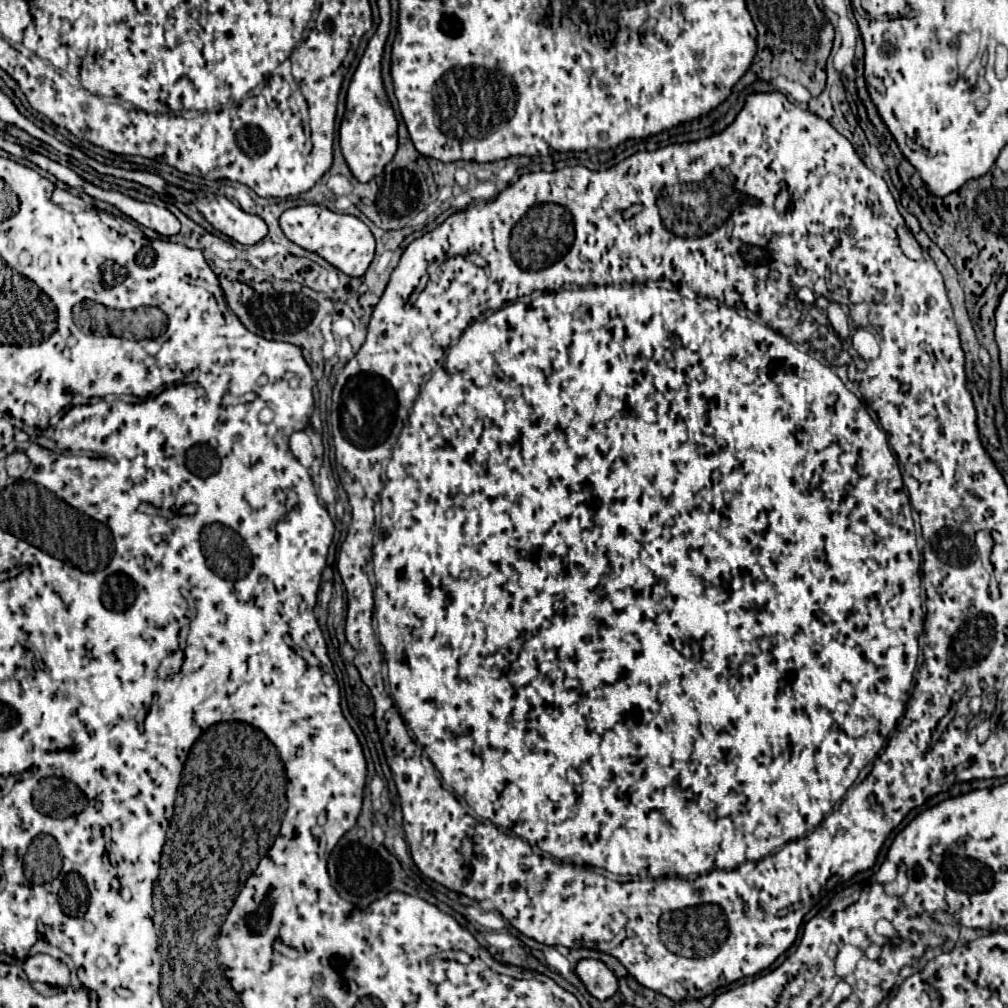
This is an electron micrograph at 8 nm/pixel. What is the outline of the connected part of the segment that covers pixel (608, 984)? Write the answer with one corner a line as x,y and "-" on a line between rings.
581,959
575,967
575,973
583,981
585,989
599,1001
613,997
617,991
617,977
599,959

